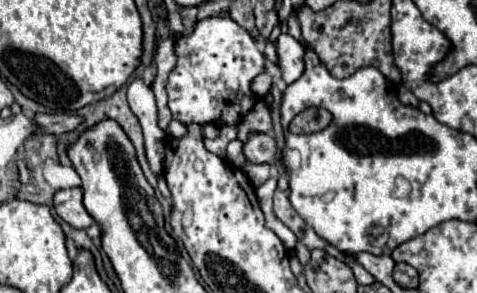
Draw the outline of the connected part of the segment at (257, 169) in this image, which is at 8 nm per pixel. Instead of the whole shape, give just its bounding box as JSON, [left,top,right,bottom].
[241,162,271,186]

